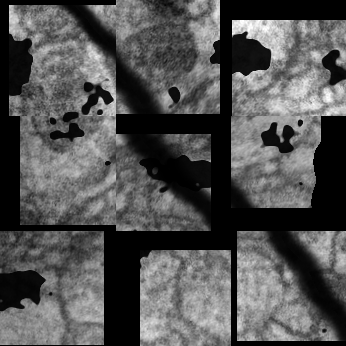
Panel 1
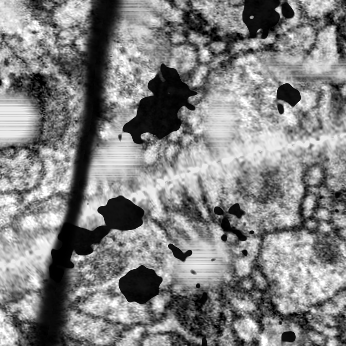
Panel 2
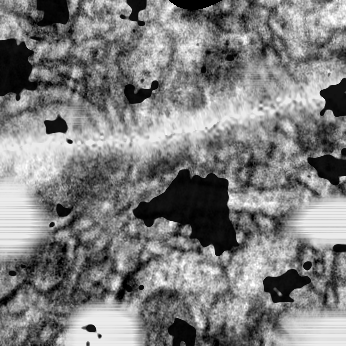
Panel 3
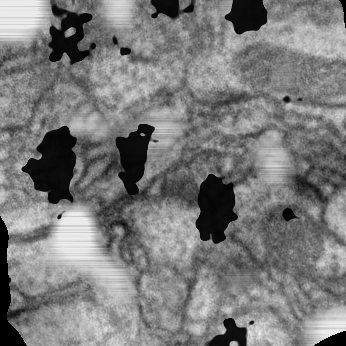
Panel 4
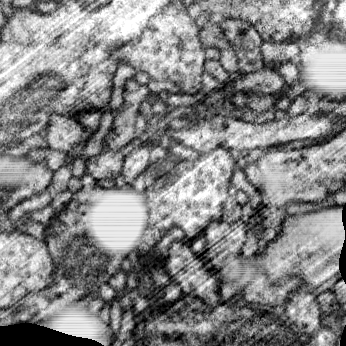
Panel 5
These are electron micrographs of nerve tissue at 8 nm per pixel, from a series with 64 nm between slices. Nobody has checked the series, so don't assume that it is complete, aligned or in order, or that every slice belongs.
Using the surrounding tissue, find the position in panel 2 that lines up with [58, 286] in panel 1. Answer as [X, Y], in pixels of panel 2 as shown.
[258, 233]

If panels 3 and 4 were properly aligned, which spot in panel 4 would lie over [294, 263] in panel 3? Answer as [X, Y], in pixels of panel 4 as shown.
[147, 241]

